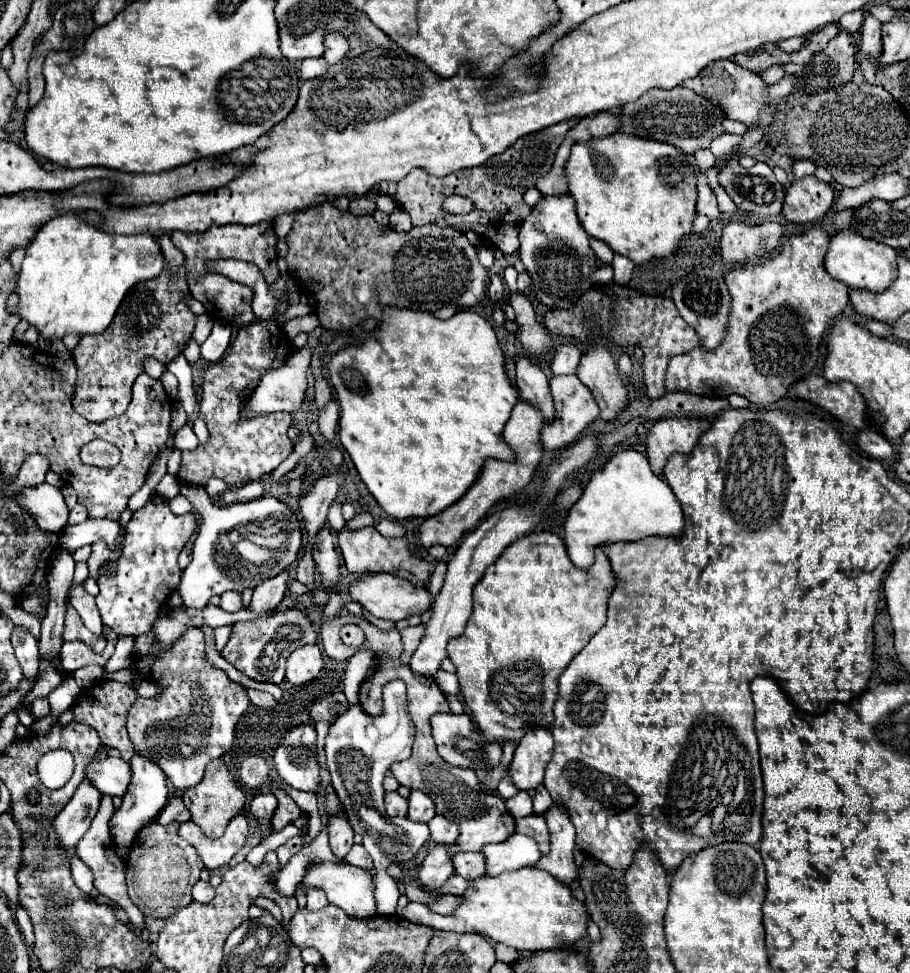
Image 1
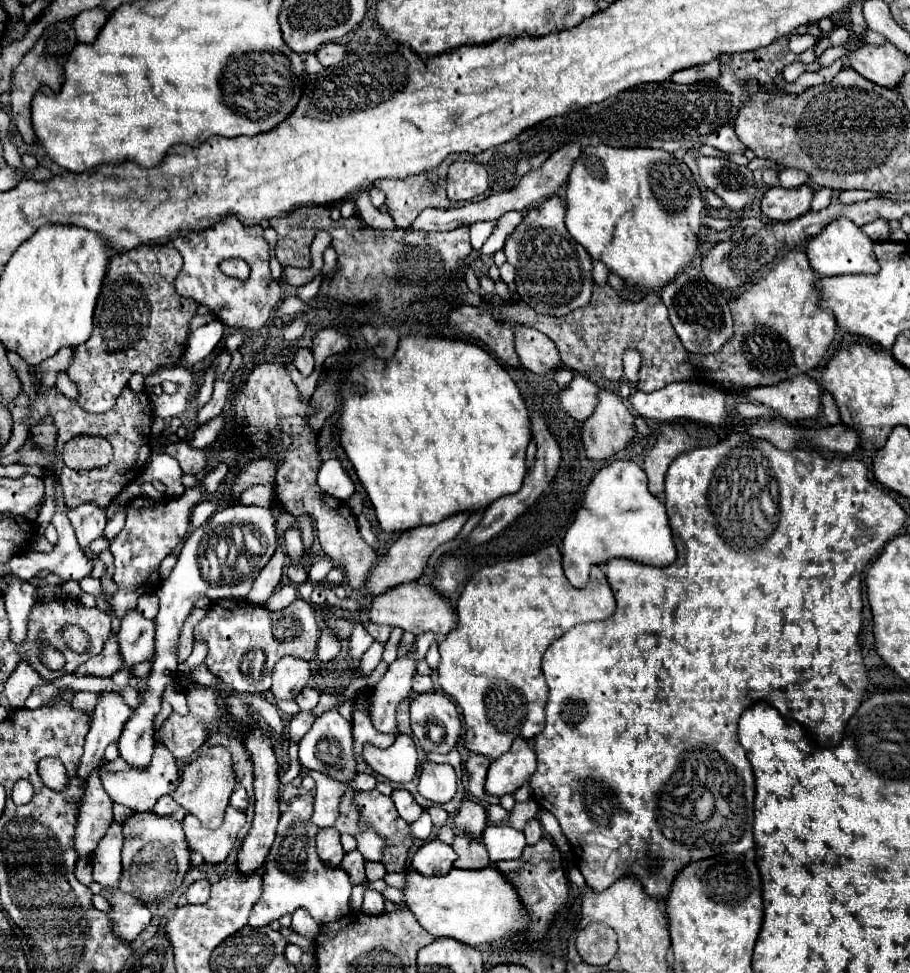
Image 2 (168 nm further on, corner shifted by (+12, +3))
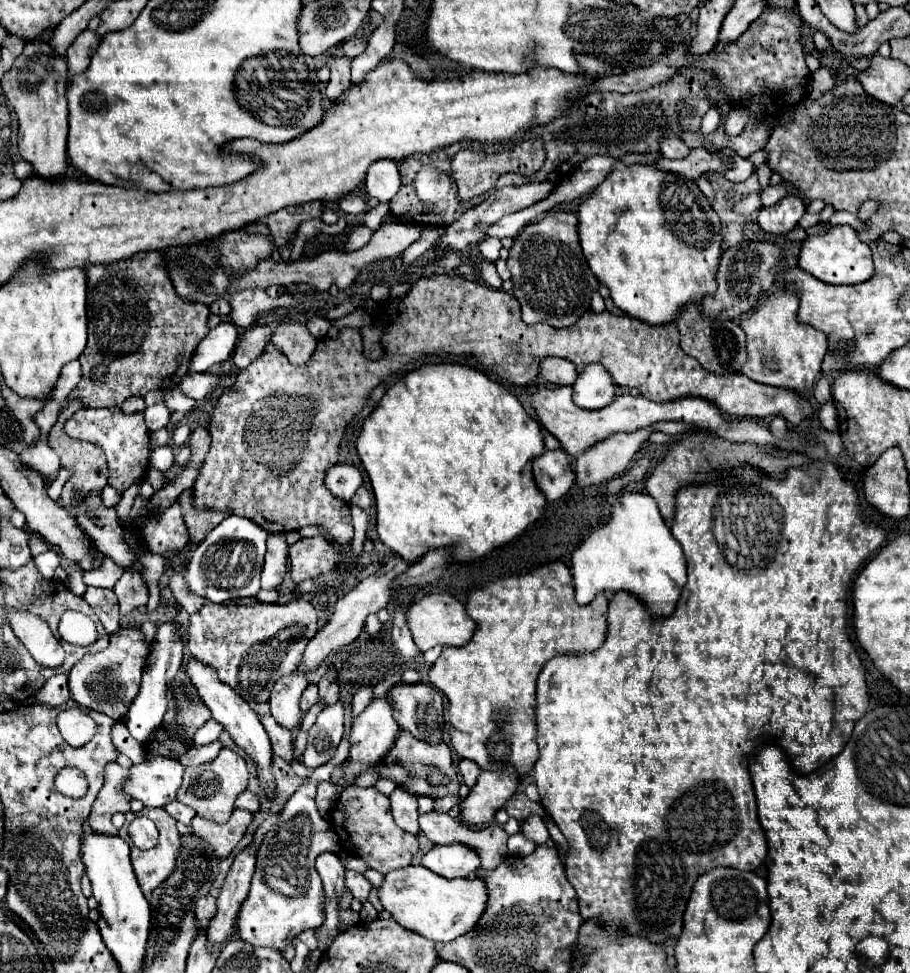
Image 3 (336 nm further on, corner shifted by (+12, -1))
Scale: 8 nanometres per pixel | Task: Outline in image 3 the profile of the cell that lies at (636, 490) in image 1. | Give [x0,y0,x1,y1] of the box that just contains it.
[571,494,687,618]

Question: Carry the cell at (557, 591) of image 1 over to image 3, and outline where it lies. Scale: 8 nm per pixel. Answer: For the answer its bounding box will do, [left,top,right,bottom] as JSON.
[429,562,607,780]

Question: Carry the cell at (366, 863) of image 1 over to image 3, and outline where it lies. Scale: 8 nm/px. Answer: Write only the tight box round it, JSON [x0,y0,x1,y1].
[345,872,373,902]

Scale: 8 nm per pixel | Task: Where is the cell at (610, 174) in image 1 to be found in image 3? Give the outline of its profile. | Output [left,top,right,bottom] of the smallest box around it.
[579,162,723,326]

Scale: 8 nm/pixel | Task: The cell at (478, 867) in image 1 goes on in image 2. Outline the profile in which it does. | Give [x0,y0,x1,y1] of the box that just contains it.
[453,832,487,870]

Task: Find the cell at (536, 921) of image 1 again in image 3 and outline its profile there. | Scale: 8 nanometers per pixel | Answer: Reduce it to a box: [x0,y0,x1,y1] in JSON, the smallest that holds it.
[377,864,485,942]

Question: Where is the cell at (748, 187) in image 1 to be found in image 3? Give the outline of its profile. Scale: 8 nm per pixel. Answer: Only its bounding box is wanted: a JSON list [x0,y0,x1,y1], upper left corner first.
[661,130,689,160]

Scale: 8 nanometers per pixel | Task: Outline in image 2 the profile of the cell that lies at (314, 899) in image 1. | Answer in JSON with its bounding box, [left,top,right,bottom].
[293,908,319,940]

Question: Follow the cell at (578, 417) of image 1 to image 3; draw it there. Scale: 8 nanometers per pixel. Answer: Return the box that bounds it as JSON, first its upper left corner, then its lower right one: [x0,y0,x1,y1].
[573,364,615,410]

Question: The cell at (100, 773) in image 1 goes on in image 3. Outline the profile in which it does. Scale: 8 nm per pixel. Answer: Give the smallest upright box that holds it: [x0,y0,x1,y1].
[123,756,185,808]

